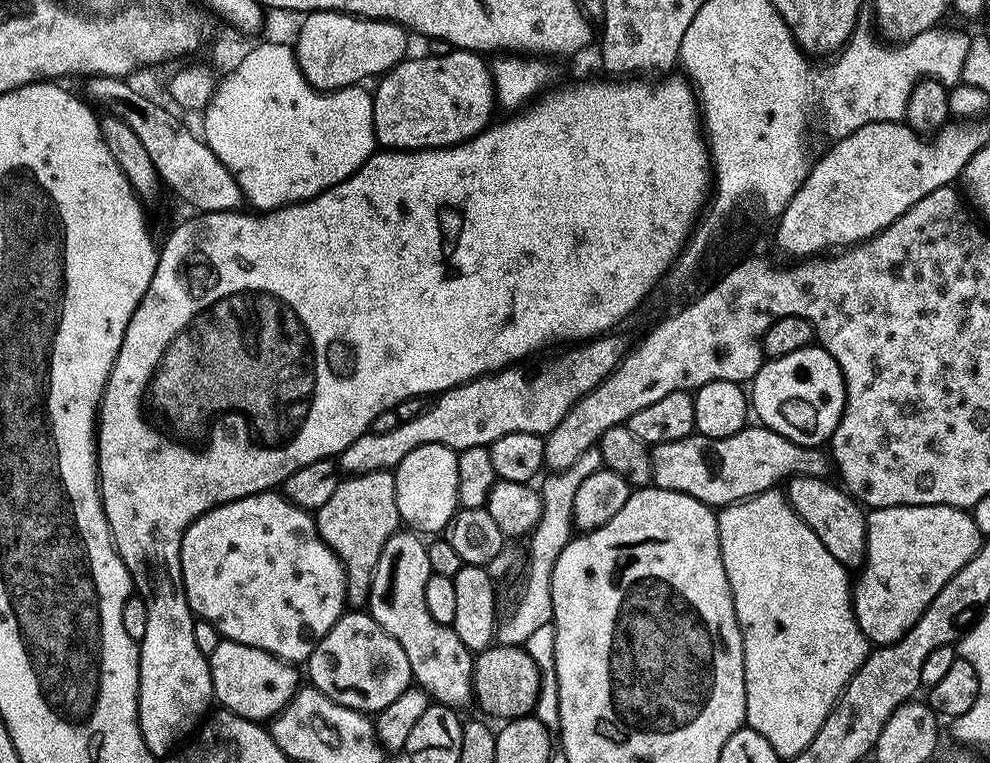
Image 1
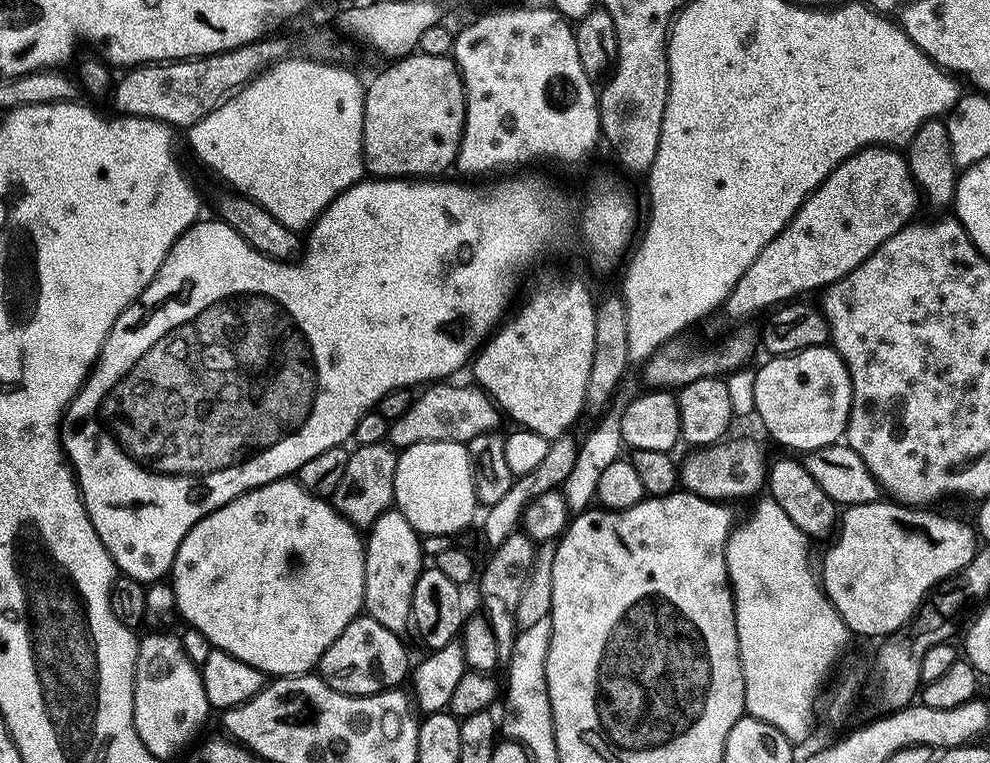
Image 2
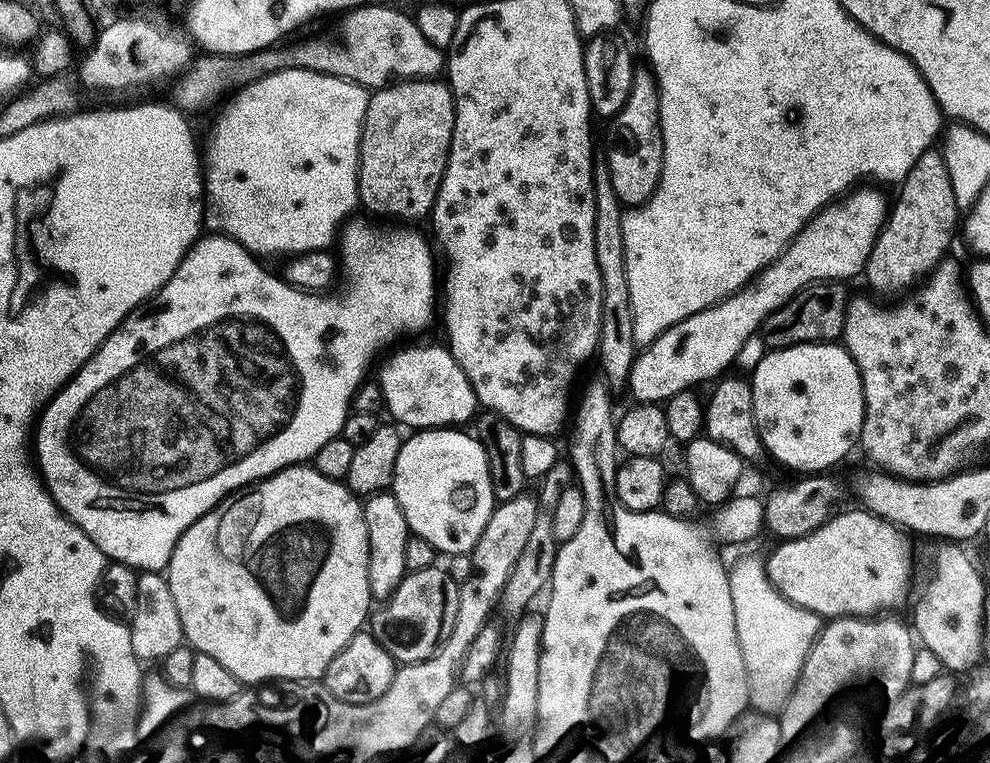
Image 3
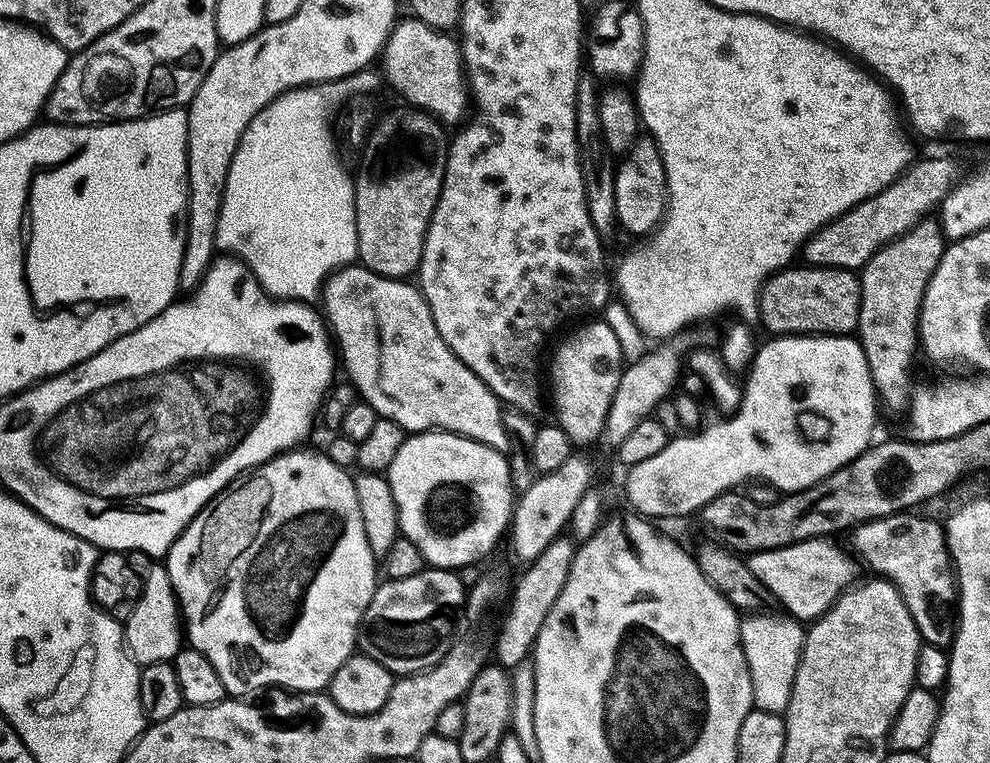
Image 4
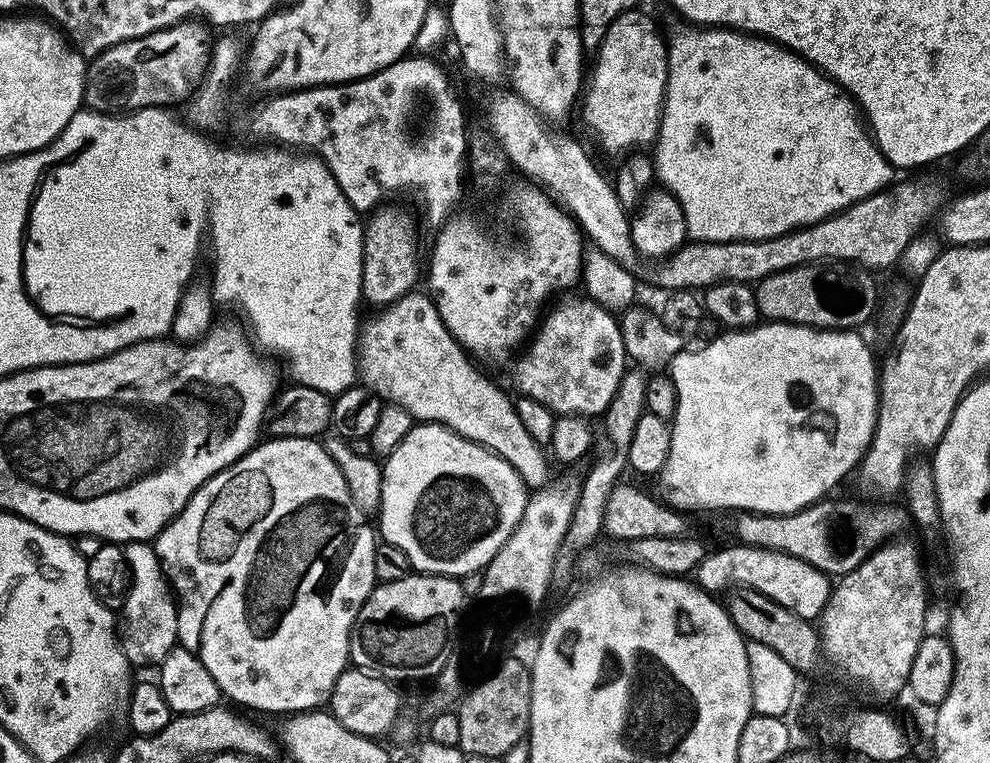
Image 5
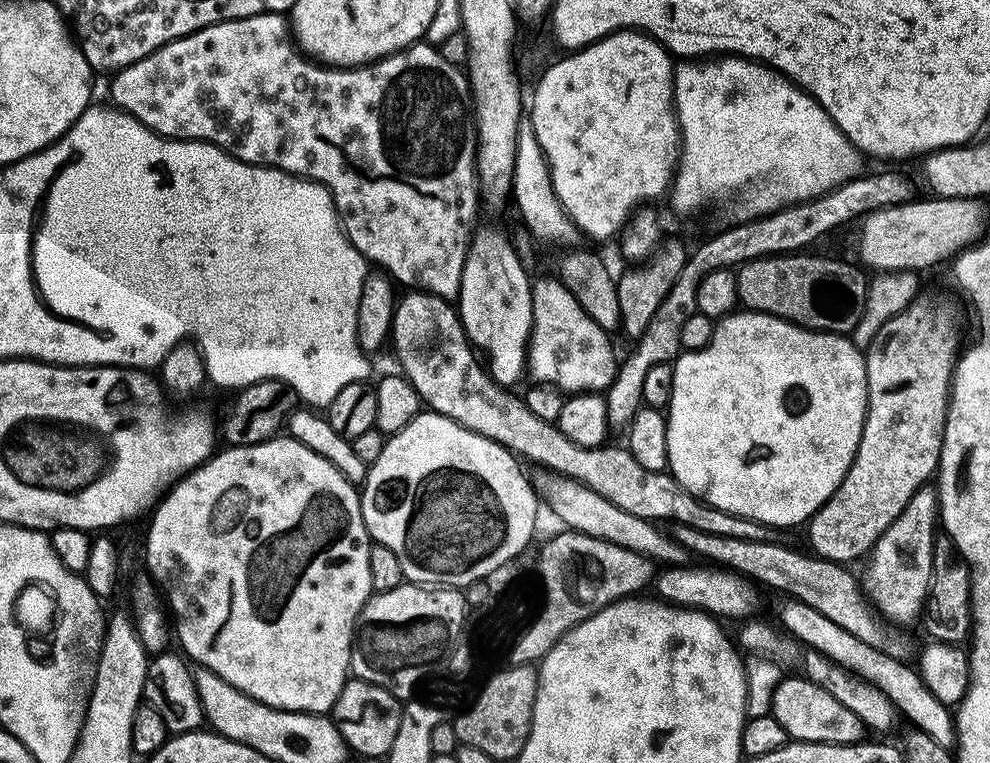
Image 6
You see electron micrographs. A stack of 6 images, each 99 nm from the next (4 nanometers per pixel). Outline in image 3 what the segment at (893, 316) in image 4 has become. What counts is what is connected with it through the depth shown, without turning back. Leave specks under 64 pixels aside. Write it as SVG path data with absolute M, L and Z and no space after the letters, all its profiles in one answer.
M936 148L930 149L918 160L914 170L910 172L904 183L900 186L900 198L893 205L889 213L889 220L884 225L876 240L875 248L868 255L867 266L864 271L869 286L880 294L898 294L909 289L911 291L926 277L930 276L933 269L945 259L952 244L954 232L960 226L960 209L954 192L953 181L946 166L943 153Z

